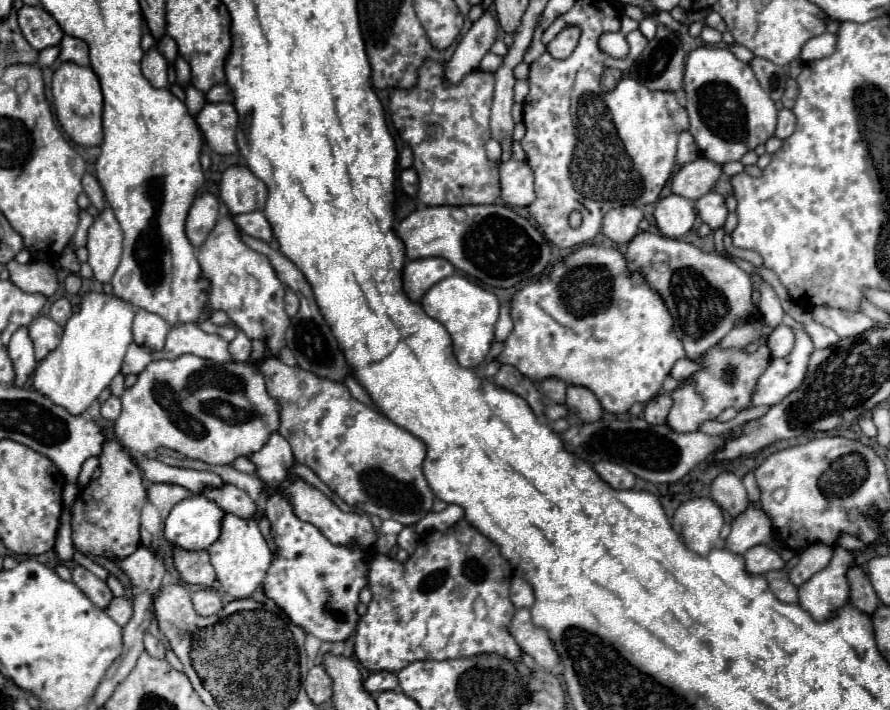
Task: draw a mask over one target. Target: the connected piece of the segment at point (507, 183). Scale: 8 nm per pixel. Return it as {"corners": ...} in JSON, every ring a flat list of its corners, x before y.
{"corners":[[508,160,500,164,502,200,508,206,530,206,534,202,534,172,526,162]]}

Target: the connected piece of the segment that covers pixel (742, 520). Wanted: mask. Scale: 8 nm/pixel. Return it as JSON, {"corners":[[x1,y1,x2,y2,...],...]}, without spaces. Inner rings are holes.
{"corners":[[750,502,748,508,732,520,732,532,726,540,726,548,734,554,744,554,752,546,768,544,780,552,780,548,772,544,772,534,774,528,768,514]]}

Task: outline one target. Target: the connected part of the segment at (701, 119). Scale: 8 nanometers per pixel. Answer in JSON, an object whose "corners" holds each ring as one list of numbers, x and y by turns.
{"corners":[[700,46,690,52,684,74,686,110,690,132,700,154,716,164,740,160,746,150,764,144,776,130,776,106,758,86,750,64,740,62,730,50,718,46]]}

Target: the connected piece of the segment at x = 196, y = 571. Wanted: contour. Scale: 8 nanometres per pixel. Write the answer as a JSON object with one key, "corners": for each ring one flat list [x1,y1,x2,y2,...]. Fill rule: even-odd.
{"corners":[[172,546,172,558,182,582,206,588,214,584,216,576,206,550,182,550,180,546]]}

